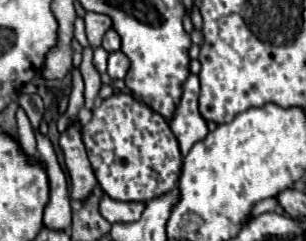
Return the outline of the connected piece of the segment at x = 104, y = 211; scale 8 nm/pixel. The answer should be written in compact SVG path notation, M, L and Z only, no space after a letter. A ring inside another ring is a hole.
M103 195L101 203L99 203L99 213L109 221L109 223L133 223L141 217L145 205L143 203L123 203L123 201L115 201L109 195Z

